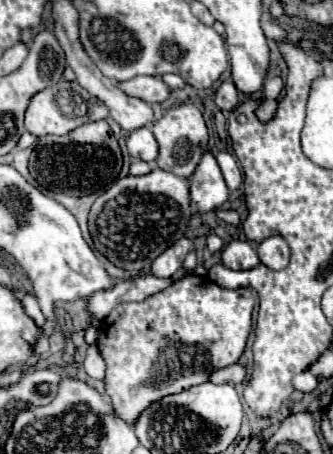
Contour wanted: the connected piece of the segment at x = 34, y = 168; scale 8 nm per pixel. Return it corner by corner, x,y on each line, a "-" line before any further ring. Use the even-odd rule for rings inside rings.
106,120
88,122
64,136
38,138
36,148
30,156
30,174
34,176
34,180
42,188
64,192
68,196
88,196
94,192
104,192
106,186
116,182
120,168
120,146

